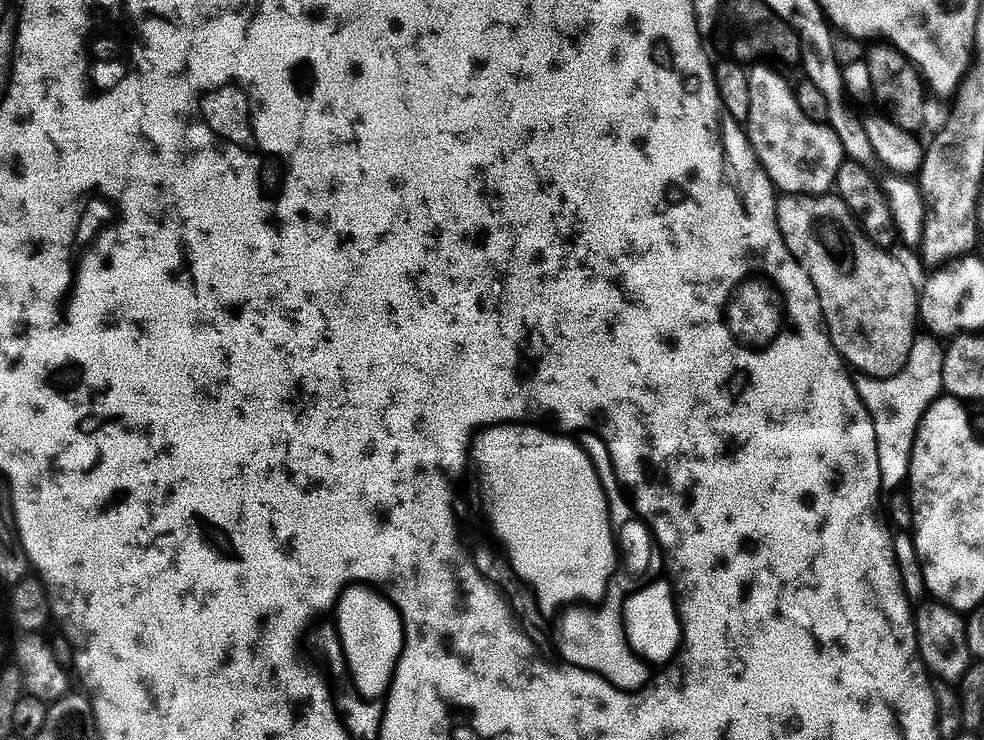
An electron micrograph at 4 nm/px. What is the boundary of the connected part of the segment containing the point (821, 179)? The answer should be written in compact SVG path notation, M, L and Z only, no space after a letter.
M760 62L748 68L750 114L746 121L748 141L773 185L785 192L827 192L835 185L836 172L846 157L842 142L827 123L806 118L798 107L793 85L787 84L775 67Z

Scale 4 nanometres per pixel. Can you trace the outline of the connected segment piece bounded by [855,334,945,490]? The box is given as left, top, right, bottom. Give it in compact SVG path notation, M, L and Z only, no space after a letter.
M918 334L912 339L910 354L906 354L906 362L902 370L893 376L855 377L856 389L870 414L870 422L874 426L874 442L878 446L878 470L880 471L880 487L884 490L896 490L908 479L910 466L910 450L914 446L914 434L918 430L918 422L926 414L926 410L941 395L942 362L945 345L930 334Z

